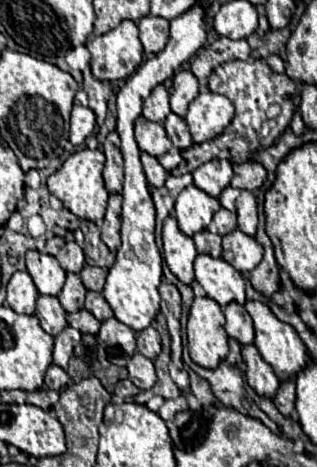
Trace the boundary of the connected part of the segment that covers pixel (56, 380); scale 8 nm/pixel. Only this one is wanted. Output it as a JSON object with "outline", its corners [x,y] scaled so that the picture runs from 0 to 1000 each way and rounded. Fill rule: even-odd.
{"outline":[[[158,784],[151,788],[151,797],[145,797],[145,809],[139,809],[139,822],[158,831],[158,835],[196,835],[196,831],[208,831],[215,827],[215,818],[221,818],[221,809],[215,809],[215,801],[189,788],[189,784]]]}

